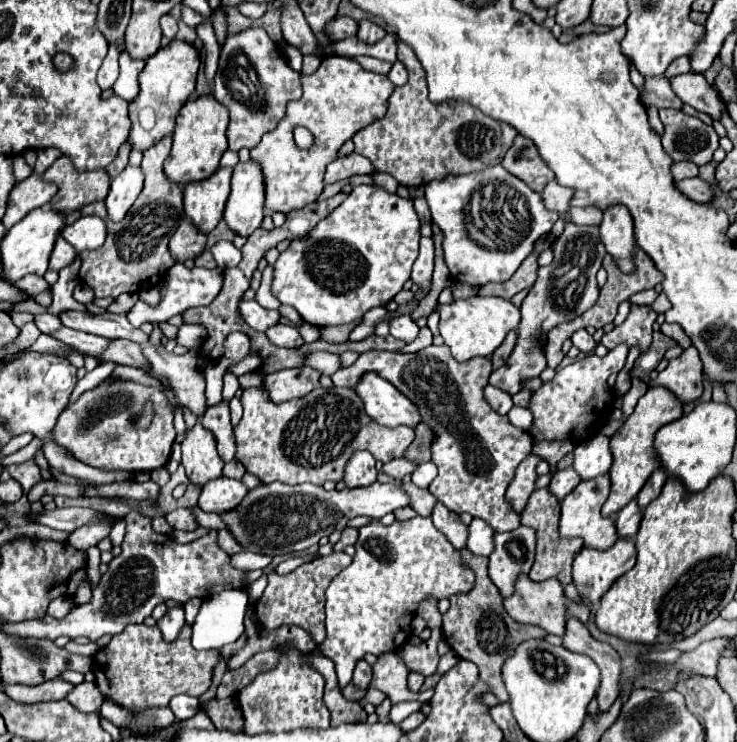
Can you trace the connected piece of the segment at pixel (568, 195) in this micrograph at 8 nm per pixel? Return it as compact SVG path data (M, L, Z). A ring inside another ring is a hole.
M550 181L542 191L542 199L548 209L562 213L562 209L568 209L568 199L572 199L572 189L562 187L556 181Z

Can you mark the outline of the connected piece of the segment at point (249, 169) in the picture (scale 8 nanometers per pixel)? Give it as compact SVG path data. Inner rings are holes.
M248 161L238 163L232 175L232 191L224 209L224 221L230 231L250 237L264 219L264 183L260 169Z

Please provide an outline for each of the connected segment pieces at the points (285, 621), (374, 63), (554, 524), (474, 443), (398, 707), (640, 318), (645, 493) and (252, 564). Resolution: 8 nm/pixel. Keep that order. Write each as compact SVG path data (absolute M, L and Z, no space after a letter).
M344 551L340 553L332 553L328 557L320 557L314 559L310 563L300 565L298 569L294 569L288 575L278 575L276 571L272 571L268 575L268 587L264 591L264 595L260 597L260 601L256 603L256 617L262 621L262 625L268 631L274 631L274 627L280 625L298 625L304 627L312 639L320 645L326 639L326 627L324 627L324 591L328 587L328 583L352 561L352 557L348 557Z
M352 57L352 59L356 59L362 67L366 67L366 71L374 71L374 73L386 75L392 69L392 63L378 61L378 59L372 59L372 57Z
M548 487L544 489L536 489L532 493L532 499L528 503L528 507L522 513L522 525L532 527L536 531L536 539L538 539L538 547L536 547L536 563L530 571L530 579L532 581L546 581L550 577L560 579L560 583L572 583L572 561L576 557L576 551L582 549L582 539L566 539L560 537L558 533L558 521L560 521L560 501L548 491Z
M430 345L424 351L412 353L412 355L400 355L390 351L368 351L358 357L358 361L352 367L338 369L332 375L332 383L336 387L356 387L362 375L376 373L382 379L390 381L400 393L404 393L412 403L416 403L422 421L432 427L436 433L434 445L432 445L432 463L438 467L438 477L430 483L430 493L444 503L454 513L470 513L472 517L484 519L488 525L492 525L496 531L512 531L520 527L520 517L512 511L512 507L506 503L504 493L508 483L512 481L512 475L516 467L530 455L532 451L532 435L524 429L514 427L506 415L498 415L484 399L484 387L488 385L488 377L492 373L492 361L488 357L484 359L470 359L468 363L456 363L452 355L448 355L448 347L436 347Z
M404 701L404 703L396 703L396 705L392 705L390 719L392 719L392 723L400 723L400 721L404 721L410 713L418 711L420 707L422 707L422 703L418 701Z
M632 305L626 321L622 325L614 327L614 331L606 333L600 343L606 349L614 349L620 343L628 343L630 347L640 345L642 351L646 351L652 343L652 325L654 325L656 317L658 315L656 315L656 311L652 311L652 307Z
M658 467L658 469L650 475L650 479L646 481L646 485L642 487L642 491L640 491L638 497L636 497L642 509L644 509L650 501L654 501L654 499L660 495L660 491L662 491L666 479L668 479L668 475L666 475L666 471L664 471L662 467Z
M242 551L238 555L232 557L232 565L234 567L240 567L240 569L246 569L246 571L252 571L252 569L264 569L270 565L270 557L264 557L260 553L248 553L248 551Z

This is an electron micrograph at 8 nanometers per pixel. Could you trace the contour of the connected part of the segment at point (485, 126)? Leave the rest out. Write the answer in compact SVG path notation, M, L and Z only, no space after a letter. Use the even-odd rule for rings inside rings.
M398 41L398 61L408 69L408 83L396 87L384 119L354 135L356 153L370 159L376 171L390 173L404 187L422 187L444 175L466 175L490 165L498 165L518 135L508 123L486 117L464 101L434 103L428 99L426 75L414 51Z

